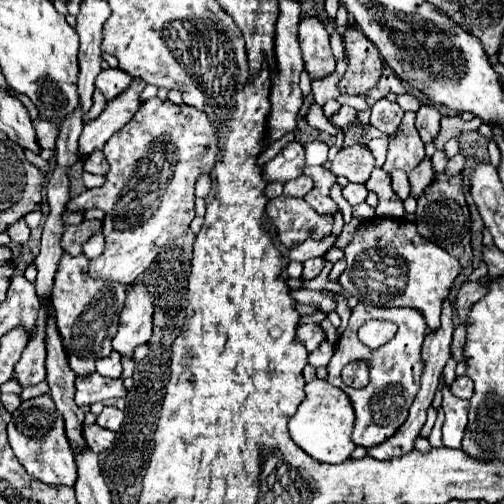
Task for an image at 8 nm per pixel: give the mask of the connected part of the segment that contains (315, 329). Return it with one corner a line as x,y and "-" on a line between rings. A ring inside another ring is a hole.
315,322
301,324
297,330
297,340
301,340
305,344
307,352
313,352
325,340
325,332
323,332
321,324
315,324

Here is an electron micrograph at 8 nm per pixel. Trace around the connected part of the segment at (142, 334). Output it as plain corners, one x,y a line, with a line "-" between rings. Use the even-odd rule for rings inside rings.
139,282
127,288
127,298
123,312
119,316
119,330
113,340
113,348
119,354
131,356
135,346
145,344
151,338
153,302
147,288

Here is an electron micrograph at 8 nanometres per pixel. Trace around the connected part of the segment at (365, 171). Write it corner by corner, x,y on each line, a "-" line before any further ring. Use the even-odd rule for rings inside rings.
361,146
341,148
335,160
331,162
331,172
335,176
345,176
347,180
353,182
365,182
373,168
375,168
373,154
363,150

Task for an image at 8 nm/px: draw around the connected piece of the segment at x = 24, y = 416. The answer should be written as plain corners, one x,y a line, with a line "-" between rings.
49,394
23,400
21,406
13,412
7,432
9,432
9,446
13,448
17,460
33,478
39,478
43,484
51,486
75,484
75,458
65,436
65,422

